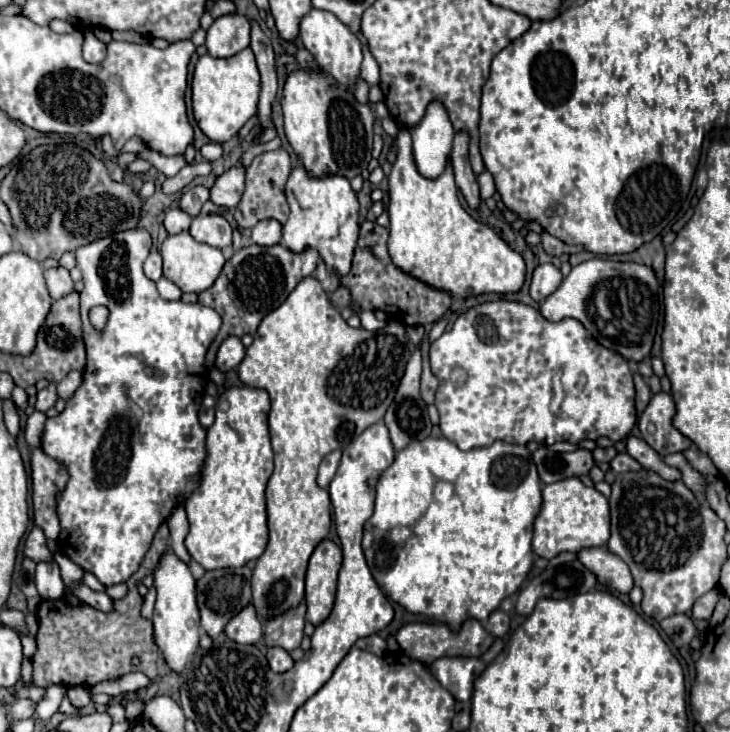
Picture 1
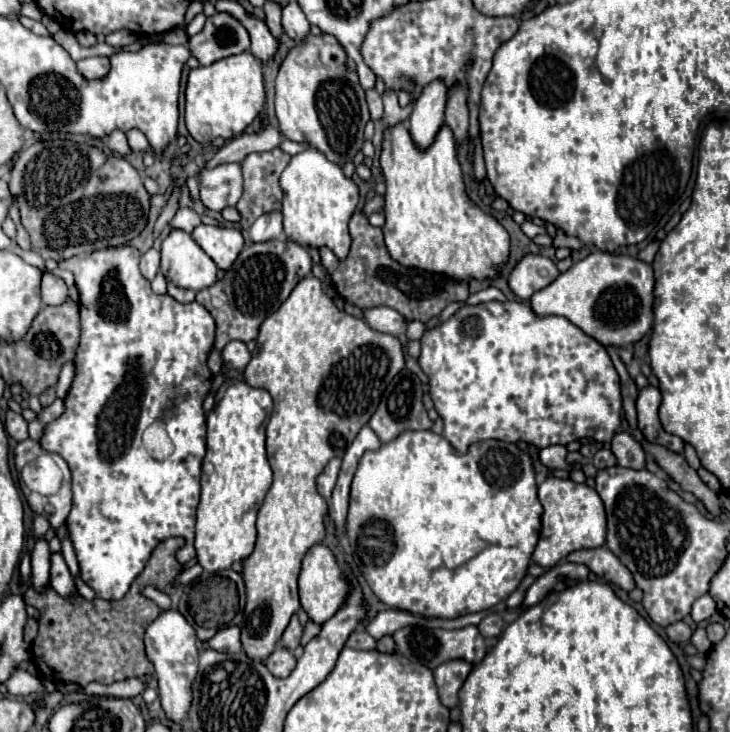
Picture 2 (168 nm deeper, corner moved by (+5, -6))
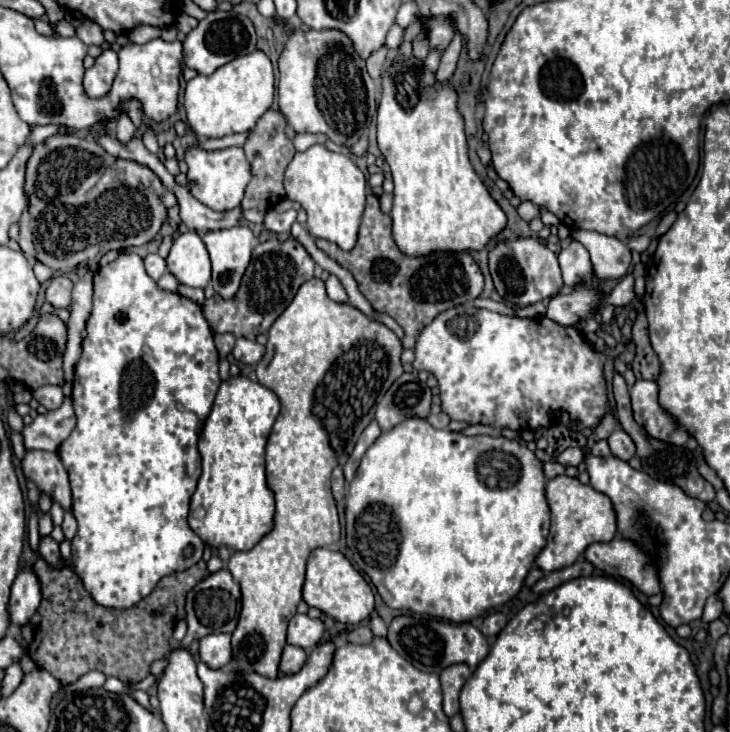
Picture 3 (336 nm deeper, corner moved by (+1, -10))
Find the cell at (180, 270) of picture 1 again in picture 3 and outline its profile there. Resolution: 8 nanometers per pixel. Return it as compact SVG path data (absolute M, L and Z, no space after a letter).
M198 232L180 234L172 244L166 264L180 284L192 288L206 288L210 282L210 258Z

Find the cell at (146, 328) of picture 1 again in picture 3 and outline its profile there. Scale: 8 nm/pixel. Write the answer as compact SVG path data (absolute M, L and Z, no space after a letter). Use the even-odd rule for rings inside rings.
M122 254L94 274L94 310L86 322L86 332L88 336L82 342L82 358L74 372L74 390L72 390L78 424L68 436L68 440L64 440L64 444L60 444L58 448L58 456L70 476L70 486L74 496L72 514L78 520L78 532L72 540L72 560L74 560L76 574L80 576L84 588L90 592L96 604L126 610L136 606L144 596L148 596L148 592L152 592L152 588L162 576L178 572L178 570L188 570L202 560L204 542L188 526L188 510L190 510L190 498L196 492L200 472L202 472L198 438L202 432L202 420L208 418L208 412L212 410L212 400L220 386L220 376L218 376L220 358L214 346L214 334L210 330L208 320L202 314L202 308L196 302L182 298L174 292L158 290L156 282L146 274L142 258L138 254ZM188 544L194 544L194 554L190 558L184 558L184 548Z

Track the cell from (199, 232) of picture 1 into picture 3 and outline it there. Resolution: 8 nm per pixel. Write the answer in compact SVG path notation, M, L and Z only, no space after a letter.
M248 226L206 232L202 236L212 260L212 286L218 296L232 298L250 264L254 234Z

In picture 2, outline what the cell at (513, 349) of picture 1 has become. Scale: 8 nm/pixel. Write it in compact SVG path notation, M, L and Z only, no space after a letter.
M486 302L478 306L464 306L446 322L440 322L434 328L428 328L424 336L420 338L420 344L422 344L422 350L418 356L418 364L430 380L430 396L434 400L436 412L444 420L444 436L452 442L452 446L458 452L466 452L472 442L490 440L490 438L502 440L502 442L528 442L528 444L534 444L536 448L546 448L552 444L568 444L580 438L610 442L620 426L620 410L622 410L620 378L604 346L562 316L536 316L536 312L532 312L532 306L528 302Z

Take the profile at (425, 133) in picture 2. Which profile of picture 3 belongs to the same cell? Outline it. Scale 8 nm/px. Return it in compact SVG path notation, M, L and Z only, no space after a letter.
M456 32L452 44L444 50L440 68L438 68L438 72L436 72L436 80L438 80L440 84L452 82L452 76L454 76L454 70L456 70L458 58L460 58L460 52L462 52L462 40L460 40L460 34Z

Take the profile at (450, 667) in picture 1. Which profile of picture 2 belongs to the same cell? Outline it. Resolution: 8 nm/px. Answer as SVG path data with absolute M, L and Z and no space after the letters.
M448 660L434 670L440 702L446 708L454 708L458 704L460 684L464 684L470 670L472 670L472 664L468 664L464 660Z

